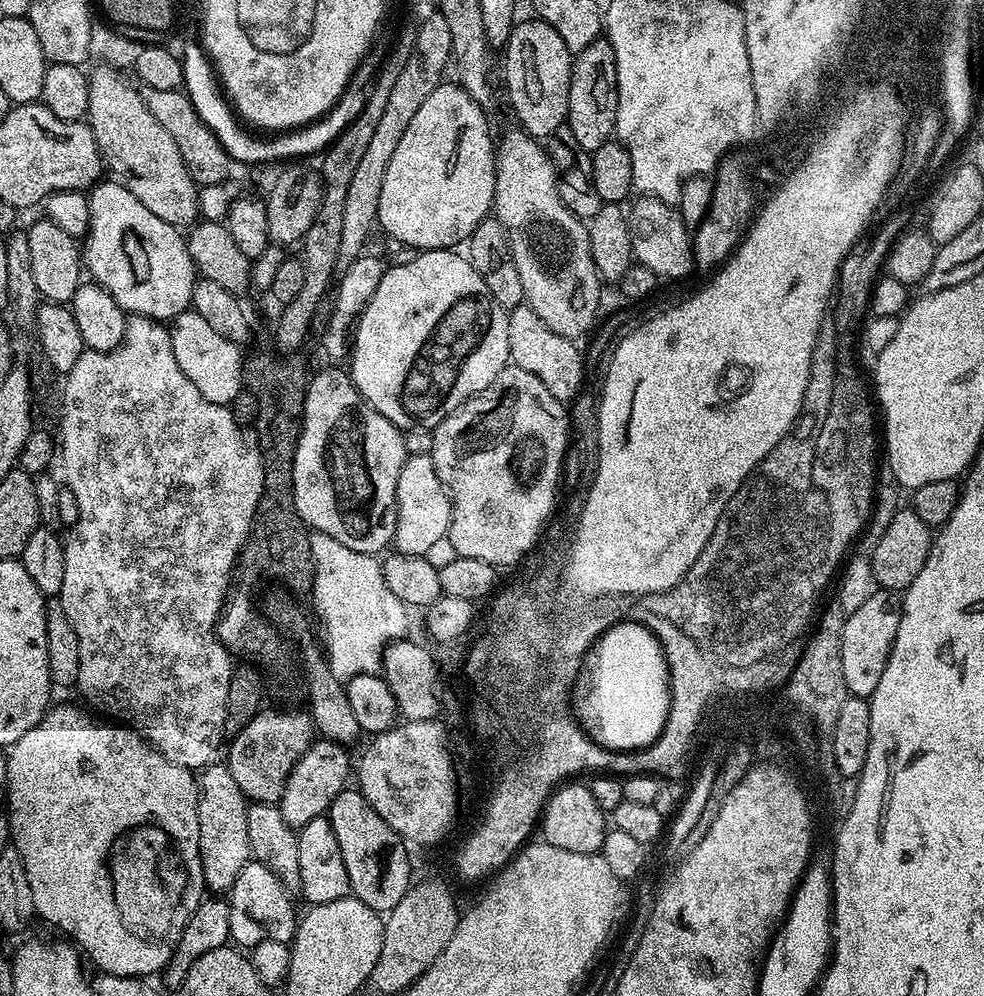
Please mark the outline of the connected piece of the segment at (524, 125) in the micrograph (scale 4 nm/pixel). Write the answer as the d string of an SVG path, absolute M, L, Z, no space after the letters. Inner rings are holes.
M539 18L531 19L521 19L513 27L502 49L504 84L508 87L508 100L520 119L519 127L537 138L547 138L568 119L574 54L566 42L562 42L562 34L558 34L554 26Z

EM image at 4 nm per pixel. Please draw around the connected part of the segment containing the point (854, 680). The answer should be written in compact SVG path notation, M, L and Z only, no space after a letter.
M877 590L858 610L847 613L842 630L842 678L847 691L853 696L870 698L882 682L882 672L892 653L894 638L898 634L902 600L897 593Z

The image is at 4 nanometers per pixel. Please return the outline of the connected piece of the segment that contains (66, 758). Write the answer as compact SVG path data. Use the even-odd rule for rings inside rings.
M60 704L49 707L43 718L35 724L18 742L7 749L6 774L8 775L8 831L11 847L16 848L25 867L26 880L33 895L35 915L53 924L65 932L67 939L74 942L85 957L88 956L100 967L101 973L109 976L130 976L133 978L148 978L151 972L163 973L164 967L172 960L176 951L176 943L180 941L186 922L198 910L201 901L205 899L204 875L200 861L200 831L198 830L198 802L200 801L200 785L193 769L183 768L170 762L153 748L138 732L127 726L117 726L112 722L99 724L91 720L80 708L72 704Z

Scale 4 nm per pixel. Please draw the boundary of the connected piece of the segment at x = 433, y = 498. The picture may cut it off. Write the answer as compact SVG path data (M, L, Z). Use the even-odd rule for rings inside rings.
M409 455L398 474L396 507L394 509L396 529L390 538L396 544L395 551L401 556L423 556L434 542L445 539L452 521L452 502L444 490L444 484L434 470L431 455Z

